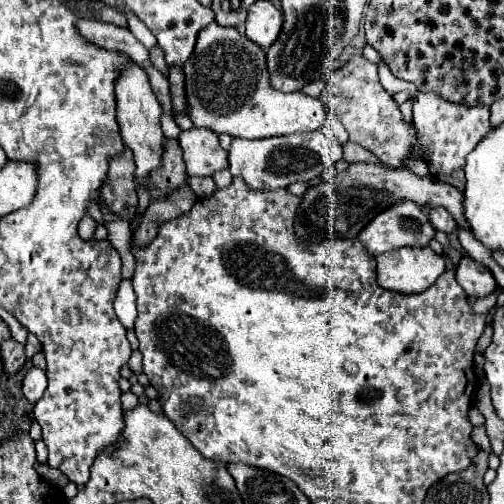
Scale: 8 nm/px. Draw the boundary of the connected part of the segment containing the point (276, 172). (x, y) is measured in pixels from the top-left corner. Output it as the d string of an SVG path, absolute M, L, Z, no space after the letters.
M320 130L260 140L234 138L228 154L232 176L242 176L250 188L286 188L294 182L310 182L342 158L342 144Z

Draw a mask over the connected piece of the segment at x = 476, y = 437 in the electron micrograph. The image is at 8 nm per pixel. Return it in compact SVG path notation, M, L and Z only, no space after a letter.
M474 426L472 433L474 443L481 449L491 452L490 440L484 426Z

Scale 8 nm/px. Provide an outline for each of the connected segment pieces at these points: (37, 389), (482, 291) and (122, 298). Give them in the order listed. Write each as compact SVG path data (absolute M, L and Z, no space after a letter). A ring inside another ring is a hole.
M30 368L28 374L26 374L26 378L24 378L24 388L22 388L26 400L30 404L36 404L42 398L42 394L46 390L46 384L48 384L46 372L40 370L40 368Z
M464 256L460 260L456 270L456 280L466 290L468 296L476 296L476 298L488 296L498 288L492 272L484 264L472 260L470 256Z
M124 278L120 288L118 288L118 296L114 300L114 310L120 318L120 322L124 324L124 328L134 330L134 320L136 320L136 296L130 284L130 278Z

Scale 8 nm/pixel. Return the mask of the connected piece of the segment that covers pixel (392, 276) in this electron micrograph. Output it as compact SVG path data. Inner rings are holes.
M424 246L424 248L400 248L398 252L386 252L386 254L378 254L376 256L376 274L378 274L378 284L386 290L392 292L400 292L400 294L418 294L426 288L430 288L436 278L444 272L444 258L440 254L436 254L432 248Z

